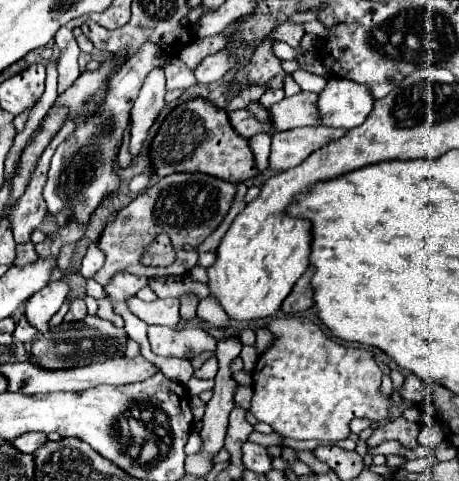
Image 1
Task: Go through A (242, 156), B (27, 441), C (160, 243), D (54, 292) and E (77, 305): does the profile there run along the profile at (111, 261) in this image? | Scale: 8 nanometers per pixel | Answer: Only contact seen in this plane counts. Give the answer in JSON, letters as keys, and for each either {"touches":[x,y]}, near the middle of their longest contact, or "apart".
{"A":{"touches":[201,172]},"B":"apart","C":{"touches":[170,245]},"D":"apart","E":"apart"}

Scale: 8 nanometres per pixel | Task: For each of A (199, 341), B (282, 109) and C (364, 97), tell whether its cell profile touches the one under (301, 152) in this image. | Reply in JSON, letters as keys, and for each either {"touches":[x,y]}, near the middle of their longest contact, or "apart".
{"A":"apart","B":{"touches":[297,127]},"C":{"touches":[334,127]}}

